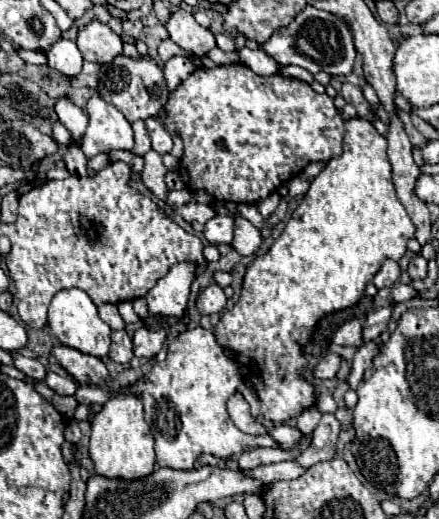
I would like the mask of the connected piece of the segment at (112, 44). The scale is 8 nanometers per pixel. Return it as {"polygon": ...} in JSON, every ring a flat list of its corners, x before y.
{"polygon":[[91,20,87,26,79,28,77,46,85,60,103,64,103,62,111,62,111,58,121,54,123,40,107,24,99,20]]}

